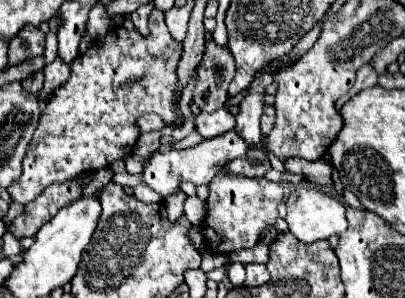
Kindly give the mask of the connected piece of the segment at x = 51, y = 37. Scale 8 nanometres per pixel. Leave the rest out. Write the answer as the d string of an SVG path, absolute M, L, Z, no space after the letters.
M55 16L55 18L49 22L49 26L51 26L51 32L47 34L47 46L45 46L45 52L43 52L45 64L53 62L55 56L57 56L57 26L59 26L59 18Z

